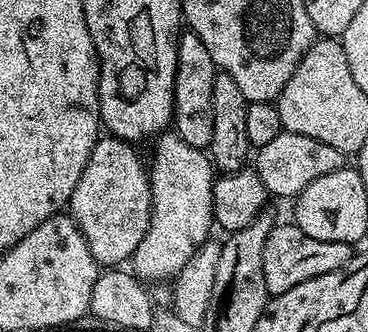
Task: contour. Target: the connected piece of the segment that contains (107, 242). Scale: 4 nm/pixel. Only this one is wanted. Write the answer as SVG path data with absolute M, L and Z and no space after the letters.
M101 137L97 139L94 149L90 153L90 161L86 165L86 169L82 169L82 177L78 177L78 185L72 194L70 204L71 218L75 219L80 231L86 237L86 245L90 245L90 253L96 258L97 264L103 265L105 268L112 269L123 261L131 260L134 249L138 249L138 241L142 241L142 237L146 237L146 229L150 225L150 217L152 216L152 181L150 178L149 168L140 160L140 155L135 146L129 143L127 139L118 139L115 137Z

